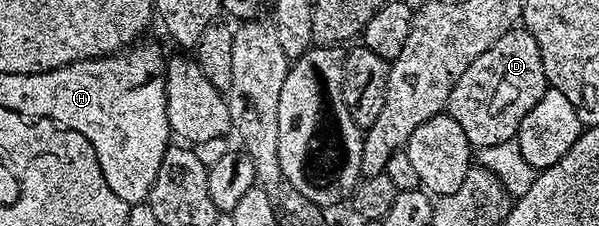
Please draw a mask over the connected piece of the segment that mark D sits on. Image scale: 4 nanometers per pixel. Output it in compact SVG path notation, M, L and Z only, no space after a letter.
M513 29L462 73L450 93L446 113L462 125L462 133L466 133L473 148L500 146L515 140L522 119L542 101L548 88L538 41L526 30Z

